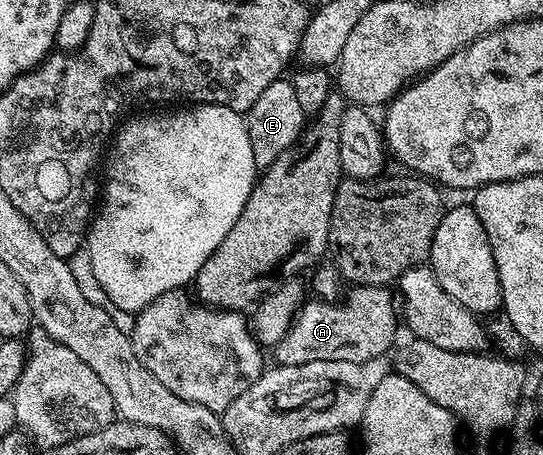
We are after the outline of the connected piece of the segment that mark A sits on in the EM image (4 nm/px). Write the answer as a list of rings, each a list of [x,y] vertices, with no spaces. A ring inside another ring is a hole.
[[[358,285],[349,290],[348,298],[341,305],[332,305],[336,303],[328,299],[312,299],[301,308],[290,331],[274,346],[276,365],[301,365],[315,361],[364,365],[391,347],[396,337],[396,317],[398,321],[398,305],[393,290],[382,285]]]

